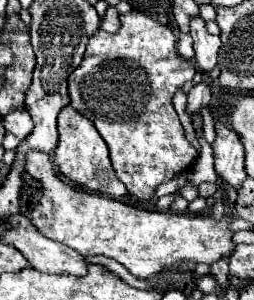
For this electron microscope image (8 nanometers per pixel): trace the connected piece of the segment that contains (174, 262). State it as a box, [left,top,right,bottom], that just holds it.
[26,152,234,278]

